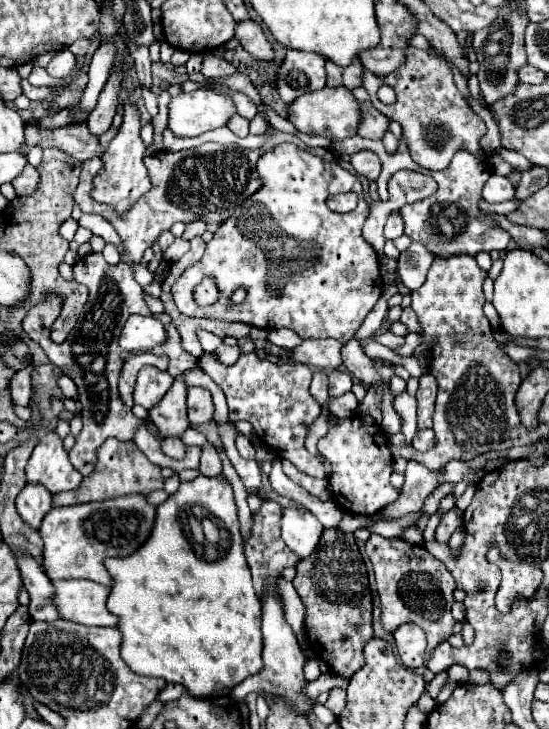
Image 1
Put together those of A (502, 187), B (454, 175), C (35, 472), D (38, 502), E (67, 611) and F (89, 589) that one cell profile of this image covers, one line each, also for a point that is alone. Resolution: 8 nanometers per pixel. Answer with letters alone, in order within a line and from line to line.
A
B
C
D
E F

